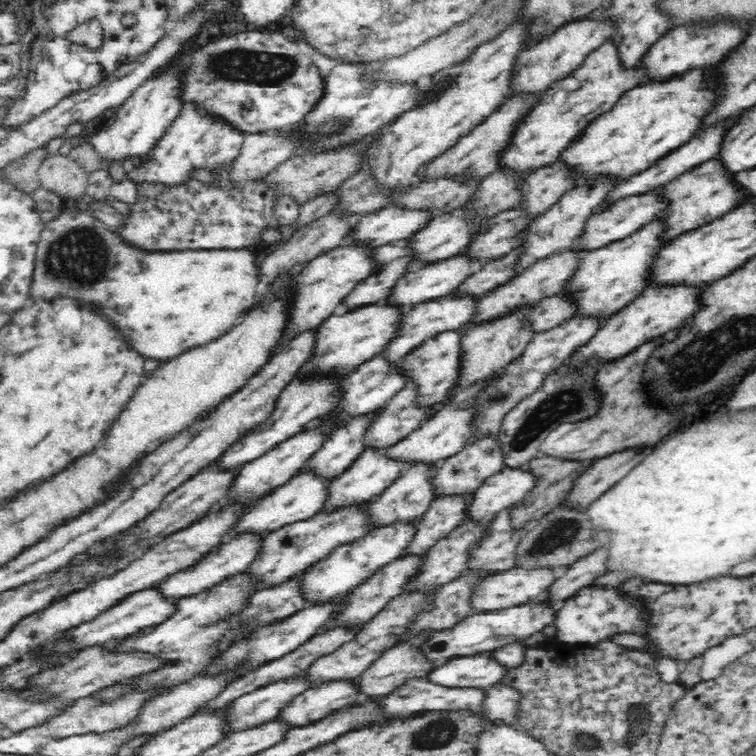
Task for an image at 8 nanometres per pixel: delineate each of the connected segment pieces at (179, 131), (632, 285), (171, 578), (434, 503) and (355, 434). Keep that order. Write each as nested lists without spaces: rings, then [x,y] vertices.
[[[183,104],[179,116],[169,130],[162,135],[150,154],[136,167],[128,168],[126,178],[134,184],[163,184],[180,186],[192,180],[194,170],[216,171],[231,166],[238,156],[245,134],[231,128],[220,119],[212,119],[208,114],[197,110],[193,104]]]
[[[656,219],[646,223],[642,228],[622,240],[617,240],[608,244],[608,246],[581,254],[572,276],[563,284],[560,292],[575,305],[574,317],[607,319],[618,312],[618,309],[624,308],[634,297],[640,295],[646,286],[650,286],[649,280],[647,280],[649,268],[653,265],[655,252],[664,246],[664,244],[658,244],[658,235],[661,235],[661,224]]]
[[[241,535],[240,537],[234,537],[228,543],[222,544],[218,550],[208,552],[208,554],[204,555],[204,558],[200,558],[196,564],[169,574],[152,587],[154,587],[164,599],[176,598],[178,600],[182,599],[182,596],[192,597],[192,594],[198,596],[198,592],[200,592],[202,588],[212,588],[212,586],[208,586],[208,584],[218,585],[220,582],[238,573],[244,573],[245,568],[248,568],[250,562],[256,558],[262,537],[264,537],[264,535]]]
[[[440,496],[430,501],[430,506],[415,518],[416,534],[404,548],[402,557],[421,556],[432,544],[446,537],[465,520],[465,508],[470,496]]]
[[[372,415],[356,416],[342,428],[333,431],[320,448],[308,457],[298,474],[305,471],[330,481],[339,477],[366,450],[363,448],[362,437]]]

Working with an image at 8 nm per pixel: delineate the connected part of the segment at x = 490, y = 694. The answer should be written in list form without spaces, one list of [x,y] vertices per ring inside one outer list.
[[[498,682],[483,689],[483,699],[478,713],[491,722],[516,726],[519,694],[509,686]]]

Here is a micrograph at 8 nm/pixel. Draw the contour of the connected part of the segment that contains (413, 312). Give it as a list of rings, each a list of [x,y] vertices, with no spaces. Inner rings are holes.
[[[446,295],[439,299],[414,305],[409,309],[403,309],[399,316],[399,325],[395,330],[394,338],[385,344],[378,356],[390,363],[396,363],[407,352],[436,336],[436,334],[455,331],[467,320],[470,320],[472,313],[475,311],[475,300],[476,298],[470,298],[469,296],[459,298],[459,296]]]

